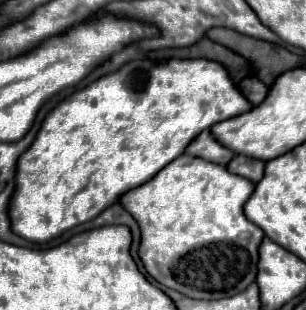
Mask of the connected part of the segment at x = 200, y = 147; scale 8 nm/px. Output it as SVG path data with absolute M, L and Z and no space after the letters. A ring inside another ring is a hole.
M204 130L204 132L188 146L186 152L192 154L192 156L210 160L210 162L214 162L214 164L222 164L222 166L228 166L228 162L234 158L234 152L230 152L230 150L224 148L220 142L216 142L216 138L212 136L210 130Z

